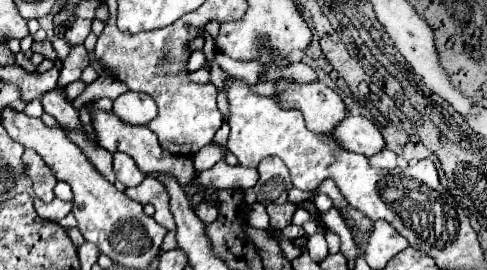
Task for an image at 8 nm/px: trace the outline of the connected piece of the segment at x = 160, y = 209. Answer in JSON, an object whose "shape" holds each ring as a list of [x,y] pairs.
{"shape":[[[146,174],[144,180],[142,180],[138,186],[126,188],[124,194],[128,194],[132,200],[138,200],[138,202],[142,202],[142,204],[146,204],[146,202],[154,204],[154,208],[156,208],[154,220],[156,220],[158,224],[162,224],[164,228],[170,230],[170,234],[164,238],[162,252],[176,248],[176,246],[178,246],[178,244],[176,244],[176,238],[174,238],[176,226],[174,226],[172,212],[169,210],[169,196],[168,192],[166,192],[166,186],[164,186],[160,180],[156,180],[154,176]]]}

